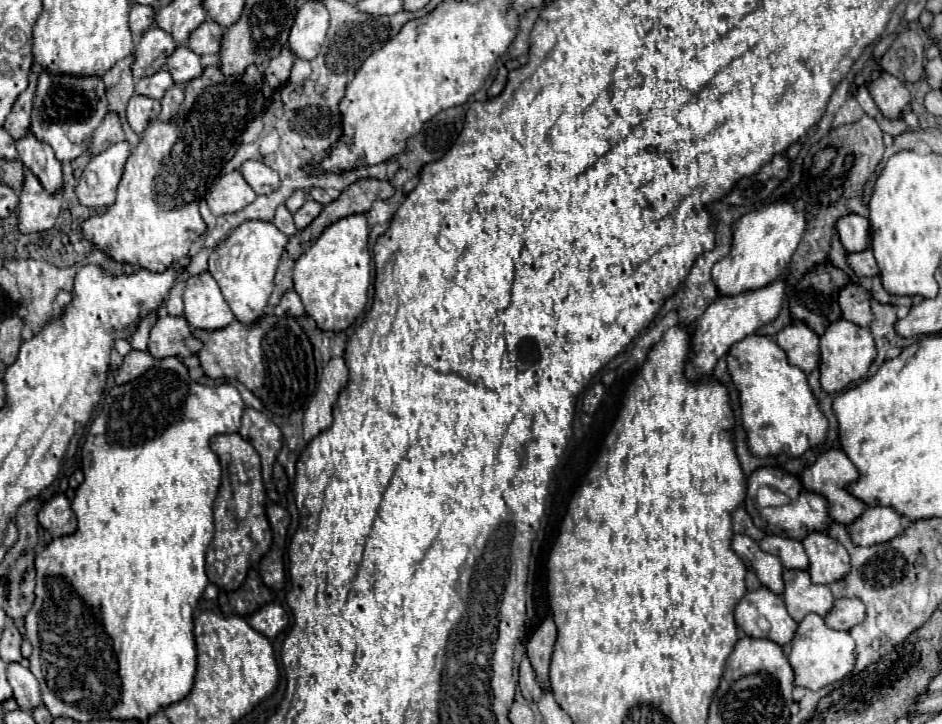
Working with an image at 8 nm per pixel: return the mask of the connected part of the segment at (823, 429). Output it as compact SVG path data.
M749 334L731 346L727 370L739 390L741 424L747 432L747 448L753 456L787 454L797 458L825 440L829 424L809 390L807 376L787 362L787 354L777 342L767 336Z

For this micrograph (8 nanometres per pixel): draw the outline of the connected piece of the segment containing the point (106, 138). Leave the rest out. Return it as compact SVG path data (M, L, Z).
M109 112L105 116L105 120L99 124L99 128L95 130L95 136L93 136L89 150L95 156L95 154L103 152L105 148L109 148L111 144L117 144L117 142L123 142L123 140L125 140L125 134L123 134L123 128L121 128L119 114Z

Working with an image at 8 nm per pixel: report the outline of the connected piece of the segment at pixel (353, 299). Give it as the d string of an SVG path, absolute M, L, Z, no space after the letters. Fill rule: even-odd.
M365 214L341 218L339 222L331 224L293 266L295 292L301 296L305 314L311 316L321 330L347 330L357 316L361 316L367 304L367 288L371 278L367 234Z

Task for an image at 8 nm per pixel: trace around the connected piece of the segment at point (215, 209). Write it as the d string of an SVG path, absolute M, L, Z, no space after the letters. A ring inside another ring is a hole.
M233 170L219 178L219 182L207 194L207 204L215 216L223 216L223 214L239 212L249 202L253 202L255 196L257 194L245 182L243 174L239 170Z

